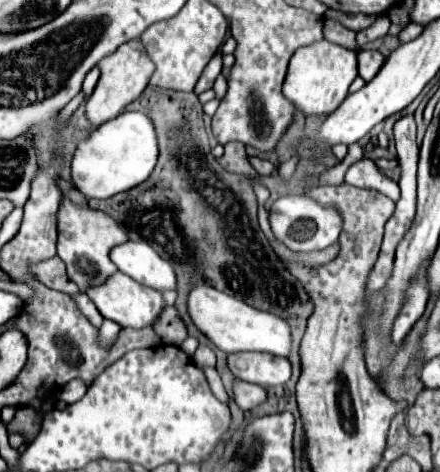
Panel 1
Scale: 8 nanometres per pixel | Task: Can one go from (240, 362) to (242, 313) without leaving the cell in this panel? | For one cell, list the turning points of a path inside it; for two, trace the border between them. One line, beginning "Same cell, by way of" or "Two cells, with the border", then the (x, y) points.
Two cells, with the border (228, 354), (240, 353), (241, 351), (258, 351), (287, 358)

